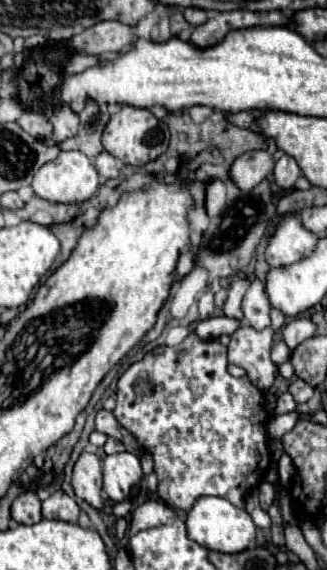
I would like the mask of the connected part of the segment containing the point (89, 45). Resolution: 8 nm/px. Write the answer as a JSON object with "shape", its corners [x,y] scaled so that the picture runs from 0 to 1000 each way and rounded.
{"shape":[[[306,37],[300,44],[269,47],[263,54],[226,61],[214,79],[232,93],[306,96],[306,93],[379,93],[404,86],[416,65],[398,44],[367,37]]]}

